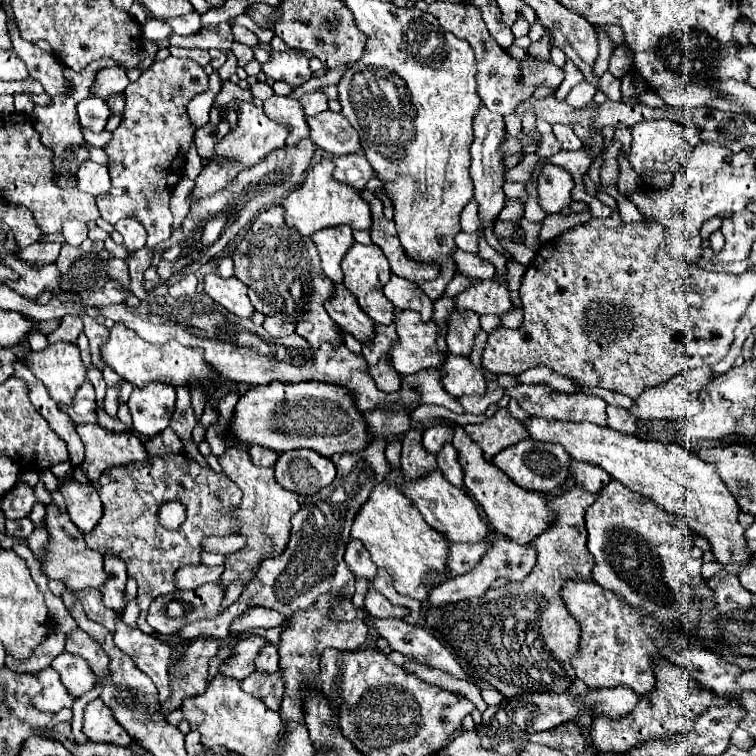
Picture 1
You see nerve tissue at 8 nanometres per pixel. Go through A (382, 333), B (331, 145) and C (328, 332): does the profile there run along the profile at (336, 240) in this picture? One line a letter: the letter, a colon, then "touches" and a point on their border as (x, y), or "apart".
A: apart
B: apart
C: touches (320, 264)

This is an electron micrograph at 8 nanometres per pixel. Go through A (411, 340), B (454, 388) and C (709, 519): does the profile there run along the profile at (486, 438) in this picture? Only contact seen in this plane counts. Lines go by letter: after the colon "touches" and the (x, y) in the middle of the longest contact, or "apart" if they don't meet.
A: apart
B: apart
C: touches (525, 429)

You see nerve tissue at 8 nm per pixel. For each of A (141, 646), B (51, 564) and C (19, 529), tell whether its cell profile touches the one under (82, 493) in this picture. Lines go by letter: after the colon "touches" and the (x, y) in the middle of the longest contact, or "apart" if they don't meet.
A: apart
B: touches (74, 523)
C: apart

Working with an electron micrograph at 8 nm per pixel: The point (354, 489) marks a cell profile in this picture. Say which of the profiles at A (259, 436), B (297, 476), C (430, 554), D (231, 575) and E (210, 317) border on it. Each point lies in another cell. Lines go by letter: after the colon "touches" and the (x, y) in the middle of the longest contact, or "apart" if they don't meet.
A: touches (365, 447)
B: touches (329, 483)
C: touches (362, 506)
D: touches (283, 549)
E: touches (390, 405)

